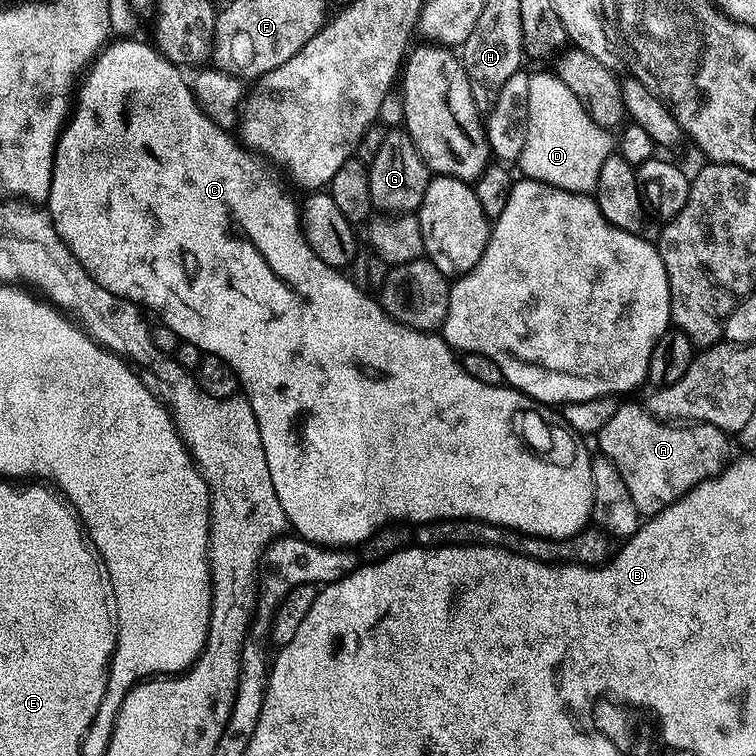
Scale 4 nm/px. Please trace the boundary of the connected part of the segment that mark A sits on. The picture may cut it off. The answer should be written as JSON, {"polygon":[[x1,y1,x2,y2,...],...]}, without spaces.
{"polygon":[[621,403,615,410,614,416,598,434,600,440,599,455,609,459,617,467,626,484,630,498,641,517,657,516,666,506,678,502,694,486,698,486,711,476,718,476,724,471,729,463,728,440,729,433,715,428,709,424,697,424,695,422,665,422,656,419,643,403,624,404]]}

